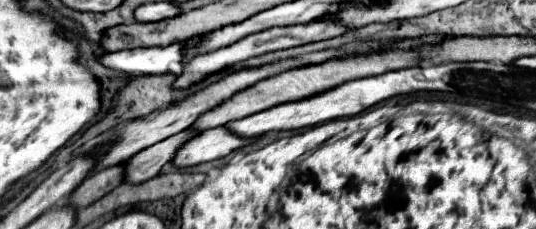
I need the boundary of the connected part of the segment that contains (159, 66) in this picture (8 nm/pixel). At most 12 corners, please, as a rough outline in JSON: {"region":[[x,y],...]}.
{"region":[[163,48],[105,52],[99,62],[125,74],[163,74],[181,62],[181,48]]}

